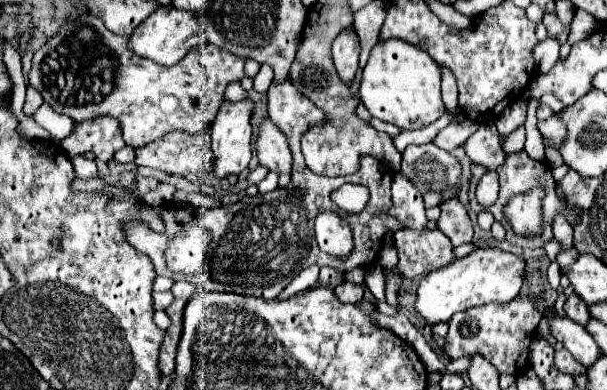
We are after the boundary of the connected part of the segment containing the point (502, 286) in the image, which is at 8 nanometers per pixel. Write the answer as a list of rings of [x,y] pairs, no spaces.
[[[502,249],[472,251],[470,255],[428,273],[418,285],[414,309],[430,325],[436,325],[436,323],[450,321],[454,313],[470,309],[470,307],[480,307],[486,303],[508,303],[522,289],[520,269],[524,269],[524,259],[514,253],[508,253]]]

